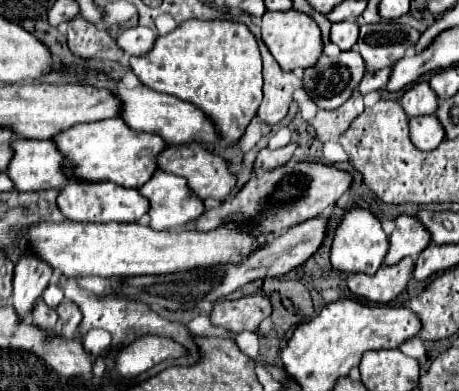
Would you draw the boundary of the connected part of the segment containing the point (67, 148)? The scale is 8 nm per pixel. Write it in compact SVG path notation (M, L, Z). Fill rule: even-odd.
M120 117L96 121L96 123L84 123L84 125L72 125L64 131L60 131L54 139L56 149L60 149L64 157L64 167L68 169L70 177L74 181L112 181L120 187L128 189L140 189L156 171L154 157L166 147L166 143L156 137L154 133L136 133L134 129L128 129ZM140 149L152 149L152 155L138 157Z

